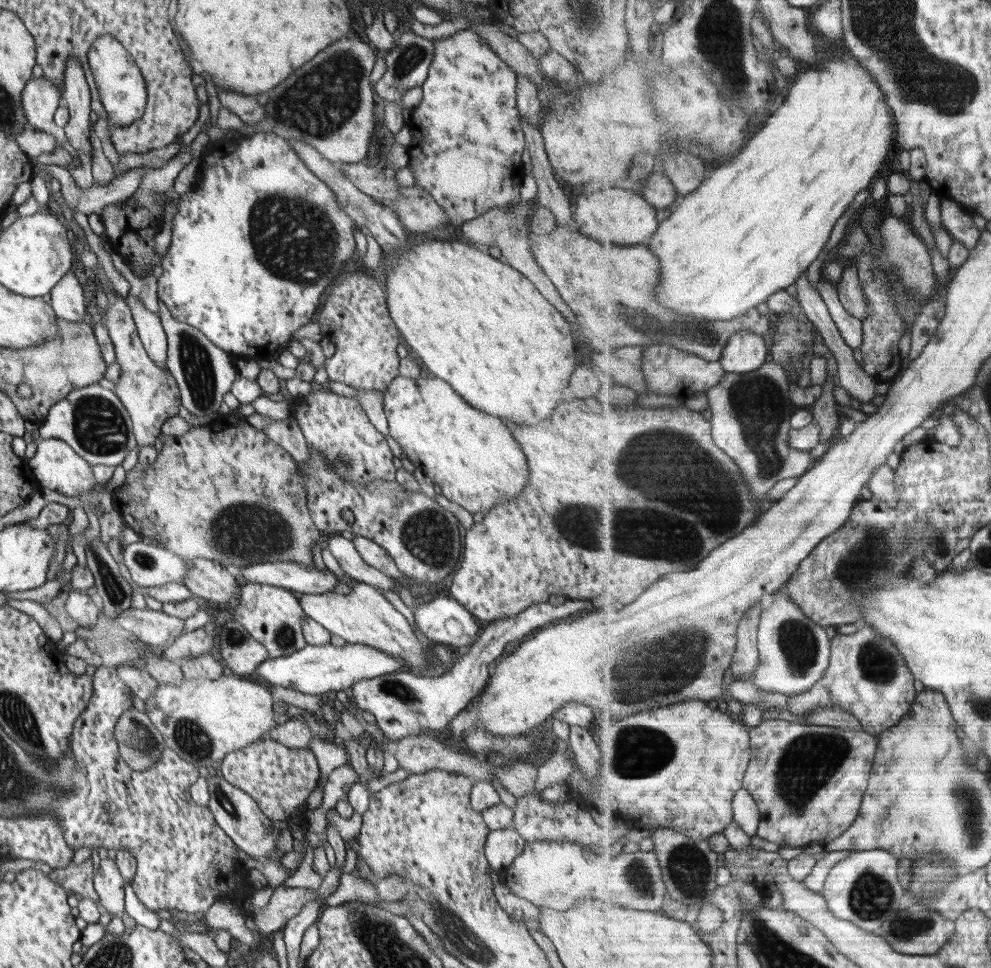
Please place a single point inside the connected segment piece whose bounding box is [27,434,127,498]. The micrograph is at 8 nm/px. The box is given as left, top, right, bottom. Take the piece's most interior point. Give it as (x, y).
(55, 465)

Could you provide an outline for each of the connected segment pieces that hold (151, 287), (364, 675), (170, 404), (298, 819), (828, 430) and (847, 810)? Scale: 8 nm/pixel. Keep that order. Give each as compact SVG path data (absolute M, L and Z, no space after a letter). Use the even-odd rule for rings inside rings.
M115 252L112 258L114 268L124 275L124 278L126 278L131 284L129 294L140 298L143 306L145 306L150 312L158 315L161 308L158 305L159 296L157 293L157 287L158 278L162 275L162 266L154 266L154 270L152 270L152 273L147 277L137 277L131 272L128 264L125 261L122 261L123 258L118 252Z
M307 644L299 651L288 656L266 659L260 663L255 672L260 679L284 688L293 688L304 694L323 696L330 690L349 692L352 685L365 680L374 679L384 674L403 670L405 660L392 656L387 652L373 649L366 644L350 644L336 647L330 644L312 646Z
M98 279L94 283L88 282L84 285L83 293L87 302L87 319L92 325L102 323L110 333L110 338L114 343L116 351L116 362L120 364L122 375L118 380L117 386L111 386L116 393L116 398L124 404L126 412L129 414L129 422L132 423L133 436L136 438L137 447L155 446L156 438L163 436L161 433L162 425L180 410L181 396L175 378L166 368L156 364L148 356L143 347L143 342L139 337L137 326L135 325L131 308L126 302L126 298L118 293L101 288ZM102 289L108 297L109 305L107 308L100 308L97 305L97 292ZM94 290L96 290L96 301L94 301Z
M260 738L229 752L221 761L221 769L224 778L247 792L273 822L283 820L290 825L300 825L310 819L306 800L314 792L320 777L317 758L310 748L290 748L272 739Z
M830 368L828 381L824 384L822 391L822 399L818 403L813 404L809 408L814 412L816 421L824 426L824 441L827 445L828 440L836 434L836 430L841 428L842 420L840 420L840 404L834 398L833 390L839 386L840 378L837 369Z
M766 719L760 726L751 727L755 758L747 772L745 787L752 792L763 810L758 838L781 847L807 846L812 842L824 846L848 832L860 818L863 802L871 787L875 771L880 736L865 730L836 726L804 724L798 721Z

